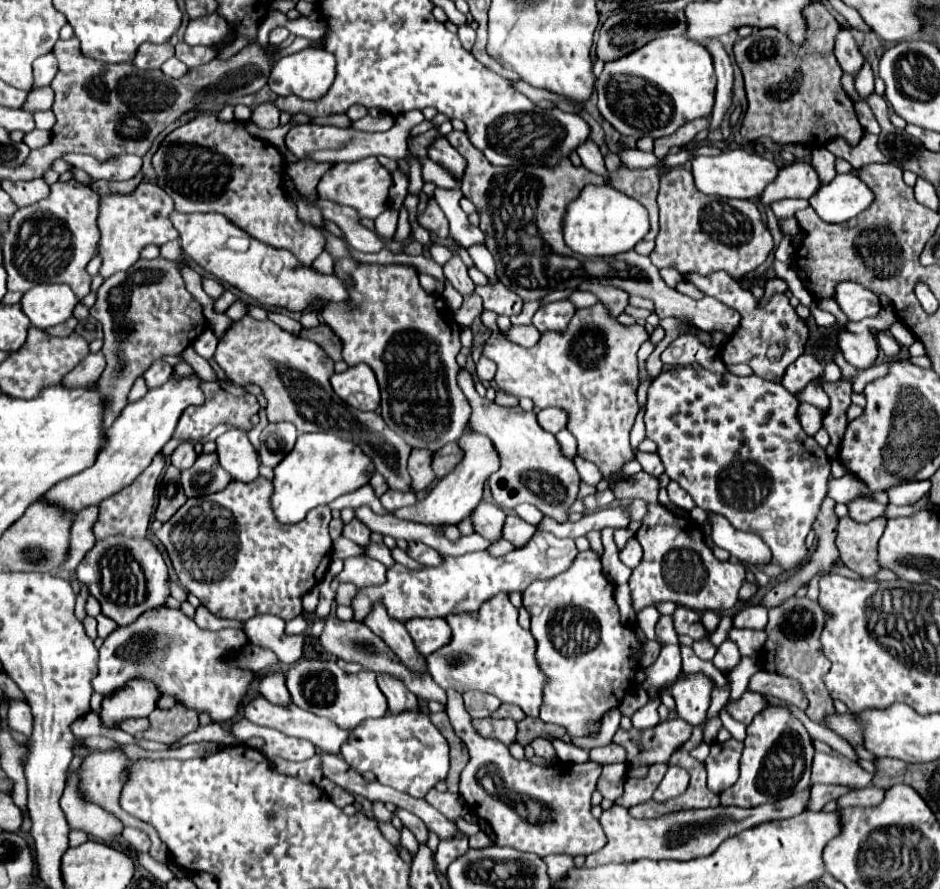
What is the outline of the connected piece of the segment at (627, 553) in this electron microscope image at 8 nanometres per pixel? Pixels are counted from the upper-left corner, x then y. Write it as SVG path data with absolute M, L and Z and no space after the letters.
M630 538L630 540L626 542L624 550L620 552L620 560L622 560L626 566L630 566L630 568L636 568L636 566L640 564L640 560L642 560L642 546L638 544L636 538Z

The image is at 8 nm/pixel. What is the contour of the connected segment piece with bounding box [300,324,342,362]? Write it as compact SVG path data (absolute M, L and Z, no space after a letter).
M320 324L316 328L306 328L306 330L300 332L300 336L314 340L334 362L342 360L342 342L338 340L338 336L326 324Z

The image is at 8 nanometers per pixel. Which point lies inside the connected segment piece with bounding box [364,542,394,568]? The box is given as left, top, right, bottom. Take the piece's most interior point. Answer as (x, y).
(380, 552)

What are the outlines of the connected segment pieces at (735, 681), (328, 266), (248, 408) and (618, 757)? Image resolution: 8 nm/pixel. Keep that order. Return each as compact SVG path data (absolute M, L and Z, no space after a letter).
M742 656L739 664L729 673L731 683L730 700L738 700L746 691L752 675L761 669L756 659Z
M322 252L316 260L314 260L314 264L312 264L312 268L316 270L316 272L322 272L322 274L332 274L334 270L334 260L332 260L332 256L328 254L328 252Z
M200 380L200 388L204 392L204 404L200 406L190 406L186 408L186 412L182 412L178 424L176 424L176 430L174 430L174 438L182 438L182 440L200 440L204 436L210 434L210 430L222 422L226 424L234 424L242 430L250 430L252 424L250 424L250 416L256 414L260 410L258 406L258 400L256 396L252 394L244 394L244 396L232 396L228 394L226 390L222 390L216 382L206 382L206 380Z
M608 744L608 746L600 746L600 748L592 748L590 750L590 760L606 766L606 764L616 764L616 762L624 762L626 760L626 752L622 746L616 744Z

